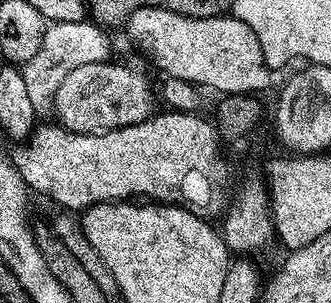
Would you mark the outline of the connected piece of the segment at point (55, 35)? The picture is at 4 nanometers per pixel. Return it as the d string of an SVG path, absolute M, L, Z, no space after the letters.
M83 19L64 23L55 21L47 24L44 31L44 43L40 43L40 51L28 59L26 65L21 66L24 83L28 87L28 95L35 107L49 106L56 95L56 87L76 67L84 67L84 63L96 63L107 60L106 52L110 49L107 32L94 24L93 20Z

